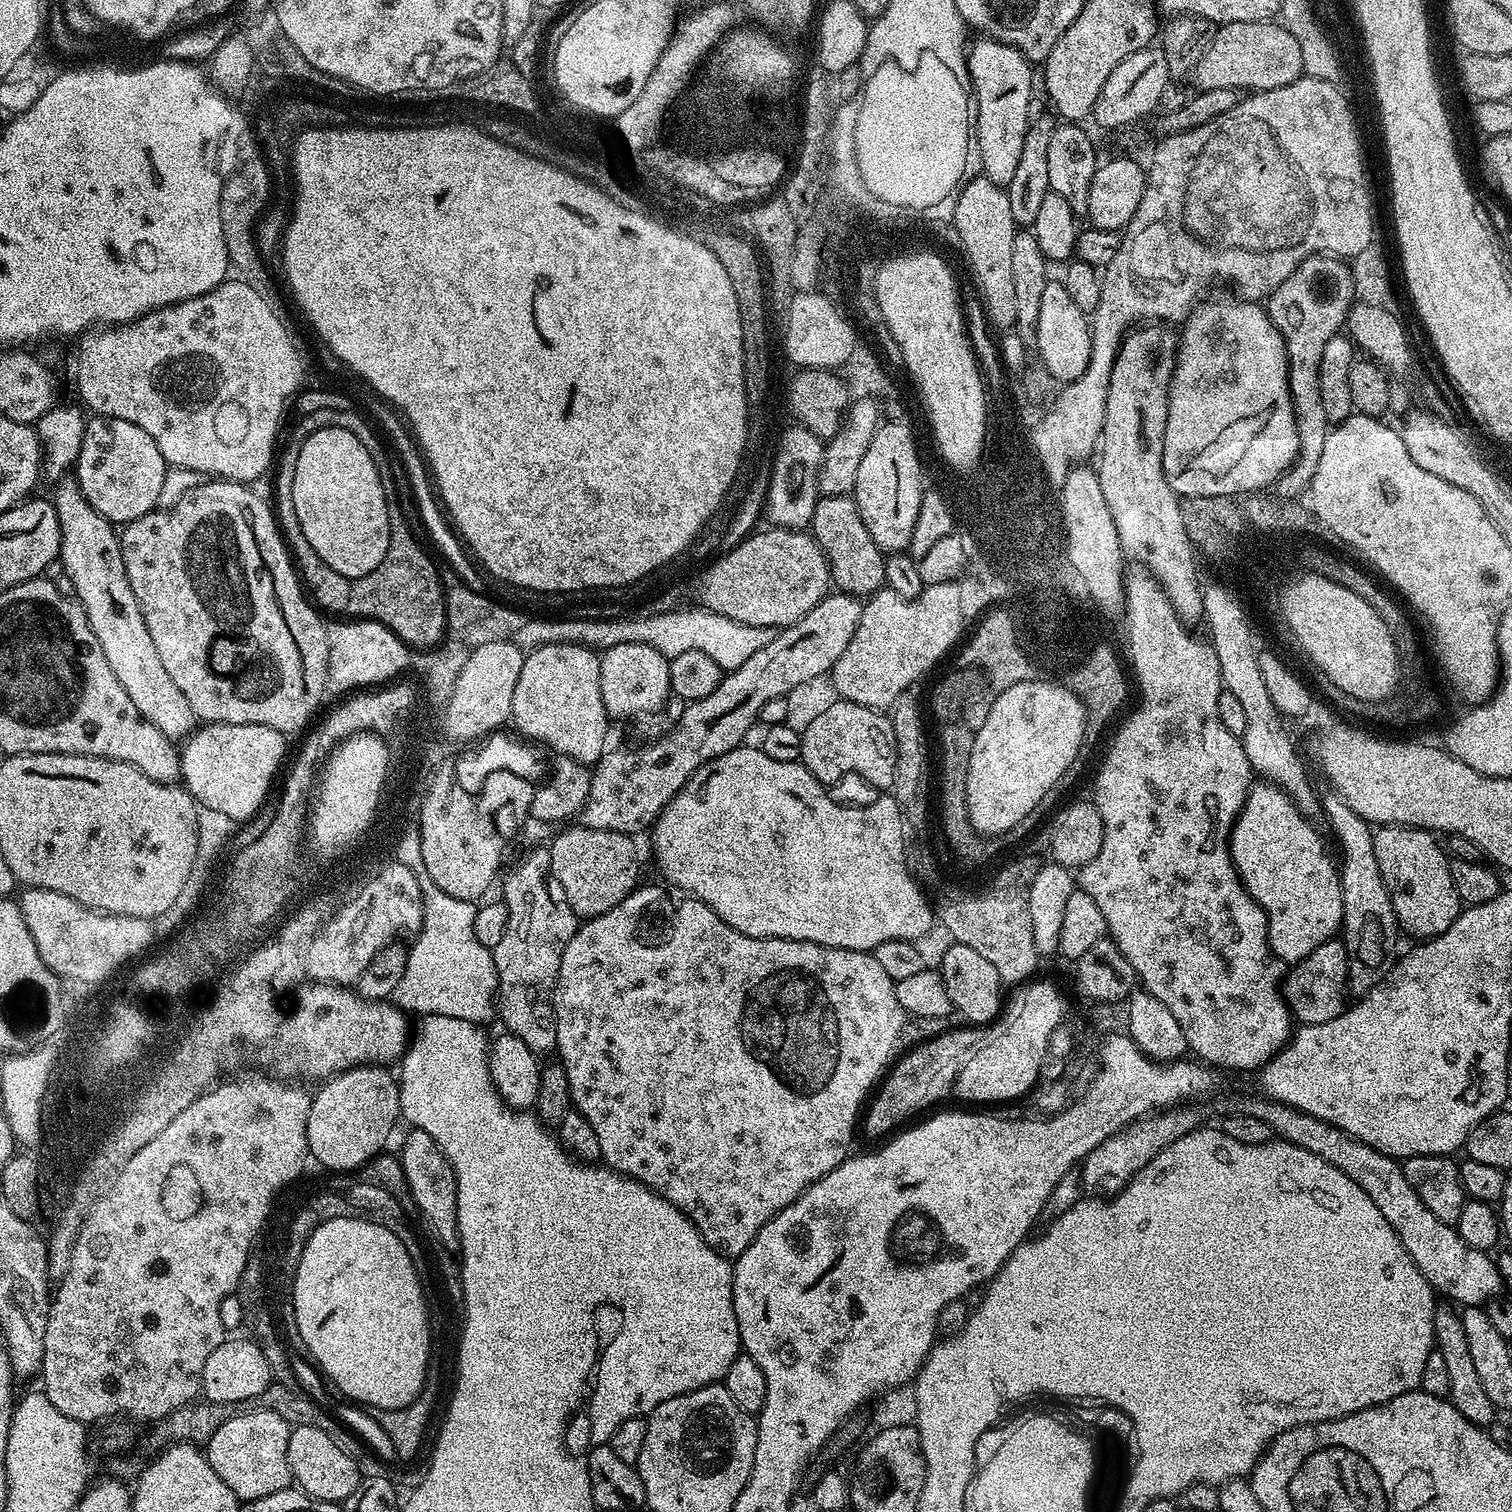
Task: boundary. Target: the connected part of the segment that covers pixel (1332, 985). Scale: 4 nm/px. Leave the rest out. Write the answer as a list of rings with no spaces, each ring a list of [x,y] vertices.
[[[1330,939],[1322,946],[1318,946],[1314,954],[1300,961],[1285,975],[1282,981],[1284,1003],[1301,1025],[1330,1022],[1330,1018],[1334,1018],[1342,1011],[1340,995],[1342,997],[1345,995],[1347,978],[1348,955],[1344,949],[1343,939]]]

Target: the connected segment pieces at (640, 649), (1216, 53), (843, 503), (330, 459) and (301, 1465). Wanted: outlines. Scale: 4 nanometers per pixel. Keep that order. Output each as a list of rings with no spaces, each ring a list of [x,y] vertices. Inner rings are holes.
[[[623,644],[603,649],[600,656],[600,685],[602,702],[609,717],[632,716],[639,718],[659,712],[670,699],[669,657],[658,654],[654,646]]]
[[[1230,22],[1213,31],[1194,73],[1196,88],[1239,88],[1249,93],[1274,90],[1305,75],[1302,46],[1280,22]]]
[[[821,495],[814,506],[810,535],[827,552],[834,569],[834,584],[839,591],[849,592],[857,598],[868,598],[885,587],[885,553],[870,536],[870,530],[866,530],[866,522],[862,522],[862,514],[851,495]]]
[[[320,428],[316,432],[307,433],[303,438],[305,440],[300,444],[298,462],[294,466],[296,512],[300,512],[300,524],[304,524],[304,532],[308,532],[308,540],[316,544],[316,552],[320,552],[320,556],[324,556],[328,564],[336,564],[336,568],[340,568],[340,572],[348,572],[348,576],[360,576],[360,572],[368,572],[368,568],[372,568],[372,564],[376,564],[376,560],[384,556],[384,544],[388,544],[388,520],[384,520],[384,508],[390,496],[389,493],[384,493],[387,492],[386,485],[378,474],[378,466],[374,466],[374,458],[370,458],[370,450],[366,450],[366,446],[362,446],[362,442],[358,442],[358,438],[350,430]]]
[[[298,1425],[293,1427],[288,1433],[288,1461],[292,1471],[292,1479],[298,1485],[299,1491],[305,1492],[307,1496],[314,1500],[327,1500],[329,1502],[343,1502],[360,1485],[362,1472],[356,1469],[357,1461],[348,1454],[345,1449],[338,1446],[338,1443],[314,1426]]]

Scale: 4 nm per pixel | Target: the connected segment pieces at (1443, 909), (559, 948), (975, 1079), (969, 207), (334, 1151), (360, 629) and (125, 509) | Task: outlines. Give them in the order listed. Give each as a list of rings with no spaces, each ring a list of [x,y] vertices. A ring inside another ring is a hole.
[[[1380,826],[1372,834],[1374,858],[1378,858],[1378,870],[1392,899],[1397,925],[1412,936],[1420,936],[1416,938],[1441,936],[1462,911],[1454,878],[1450,878],[1449,857],[1441,841],[1439,844],[1436,840],[1423,828],[1403,826]]]
[[[547,847],[532,848],[521,858],[520,864],[509,870],[504,880],[502,902],[508,911],[506,934],[502,934],[502,942],[492,949],[498,989],[498,1020],[500,1016],[501,1022],[508,1027],[505,1029],[511,1035],[522,1038],[522,1042],[526,1042],[526,1046],[537,1054],[551,1053],[556,1047],[556,1012],[552,1008],[552,989],[556,987],[562,954],[566,946],[570,946],[570,938],[574,938],[578,927],[576,913],[567,904],[558,902],[555,895],[552,897],[548,893],[548,884],[550,888],[550,854]]]
[[[1035,980],[1021,983],[1013,991],[1017,992],[1013,994],[1012,1001],[1010,996],[1002,1012],[1004,1025],[1000,1033],[989,1038],[976,1051],[974,1058],[962,1066],[954,1089],[957,1097],[960,1095],[964,1100],[973,1100],[976,1106],[988,1106],[984,1104],[991,1100],[1016,1100],[1023,1092],[1023,1096],[1031,1093],[1044,1067],[1048,1031],[1059,1016],[1059,1004],[1064,1001],[1057,1000],[1055,983]]]
[[[980,174],[968,181],[960,191],[957,206],[951,219],[956,224],[956,236],[964,247],[968,268],[972,271],[972,284],[980,295],[980,304],[988,320],[999,330],[1008,330],[1015,325],[1018,305],[1014,302],[1014,278],[1010,258],[1018,225],[1010,214],[1010,198],[1001,185]]]
[[[362,1064],[359,1068],[348,1068],[329,1076],[324,1084],[312,1096],[310,1114],[306,1118],[306,1138],[311,1159],[316,1159],[324,1168],[333,1168],[336,1172],[348,1172],[364,1167],[367,1160],[381,1155],[385,1151],[384,1143],[396,1124],[401,1119],[400,1085],[397,1077],[388,1073],[387,1067],[379,1064]]]
[[[356,618],[351,622],[336,622],[336,625],[328,628],[327,691],[331,695],[333,692],[334,695],[343,697],[357,690],[387,685],[395,681],[399,677],[396,675],[407,666],[408,655],[410,655],[408,645],[399,640],[386,625],[379,624],[376,620]]]
[[[93,415],[85,423],[82,450],[74,465],[74,479],[80,483],[82,494],[98,514],[102,514],[113,525],[123,526],[142,518],[147,512],[159,505],[159,492],[162,490],[164,475],[170,465],[162,458],[162,450],[154,446],[154,438],[142,430],[142,426],[134,426],[134,422],[126,422],[126,418],[110,418],[109,416]]]

